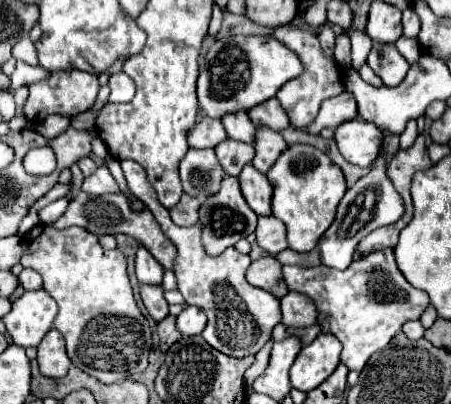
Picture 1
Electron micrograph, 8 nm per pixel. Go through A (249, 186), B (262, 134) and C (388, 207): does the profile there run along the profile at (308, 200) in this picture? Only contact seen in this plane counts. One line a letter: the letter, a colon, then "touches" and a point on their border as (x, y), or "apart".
A: touches (272, 192)
B: touches (276, 159)
C: touches (332, 221)

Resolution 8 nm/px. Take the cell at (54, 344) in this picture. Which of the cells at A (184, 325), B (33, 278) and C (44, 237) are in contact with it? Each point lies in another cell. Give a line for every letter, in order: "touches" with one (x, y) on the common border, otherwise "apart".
A: apart
B: apart
C: touches (65, 344)

